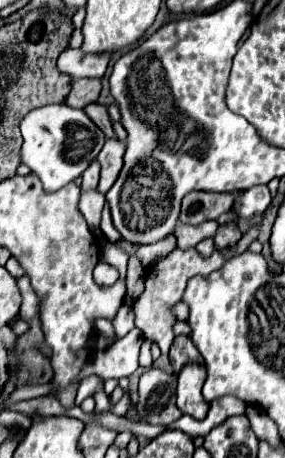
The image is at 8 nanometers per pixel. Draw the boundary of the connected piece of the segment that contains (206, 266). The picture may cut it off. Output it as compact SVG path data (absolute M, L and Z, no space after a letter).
M250 225L248 231L242 235L242 239L236 243L236 245L230 245L226 249L216 249L208 259L202 257L196 249L174 249L170 251L164 259L156 261L154 265L150 265L146 269L146 289L144 293L136 299L134 303L134 311L136 311L136 327L142 331L142 335L150 341L156 341L160 351L162 353L168 353L172 341L174 341L174 331L172 331L172 325L176 321L176 317L172 315L170 311L170 305L178 303L180 297L182 297L182 291L186 287L186 281L192 277L192 275L208 275L212 273L214 269L222 267L222 263L226 263L228 259L240 255L242 251L246 251L250 247L250 243L258 237L258 231L260 231L260 225Z

